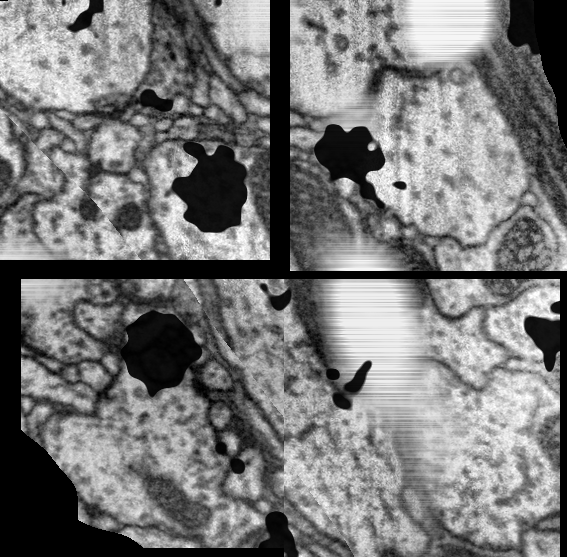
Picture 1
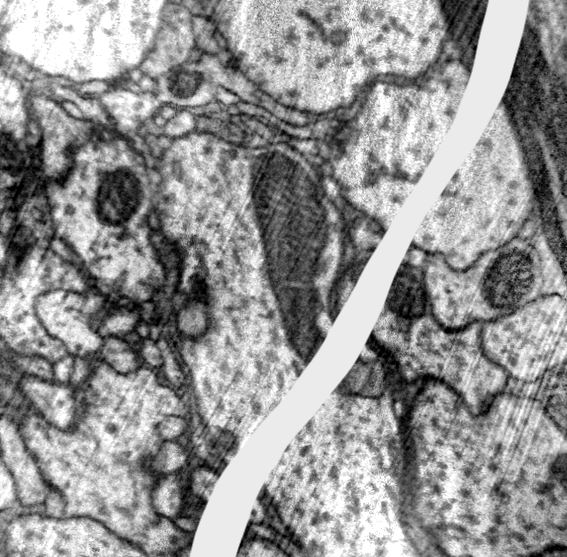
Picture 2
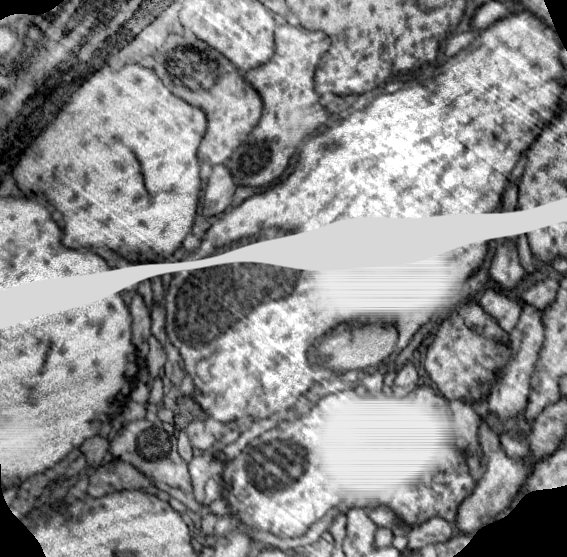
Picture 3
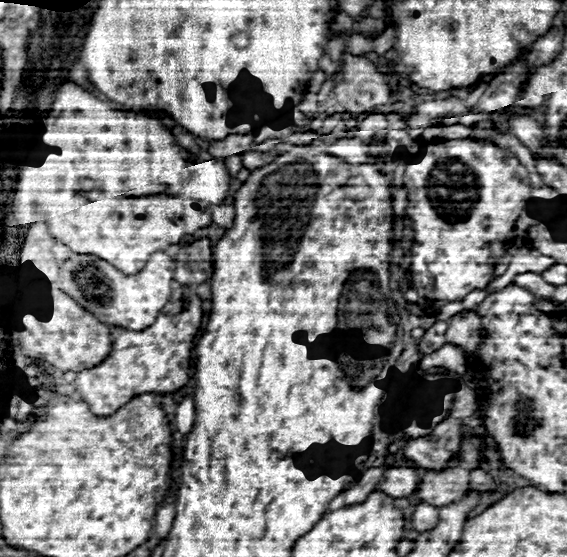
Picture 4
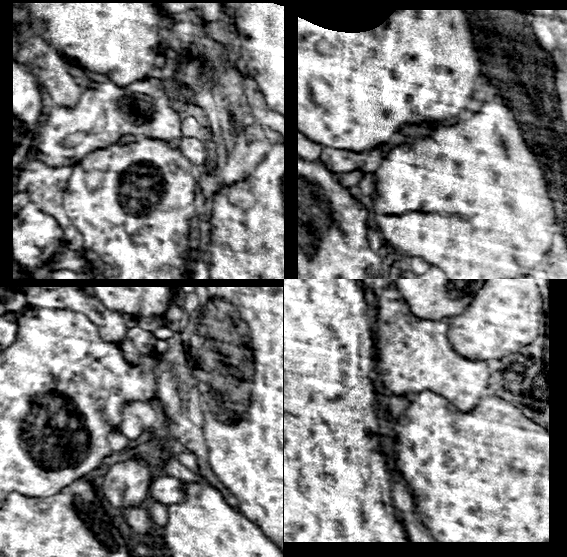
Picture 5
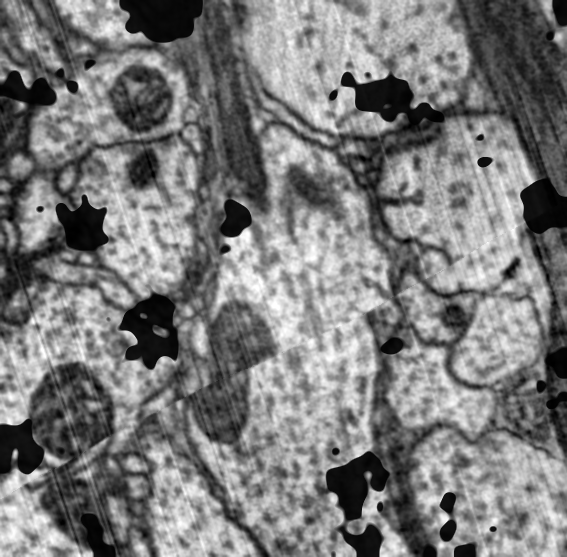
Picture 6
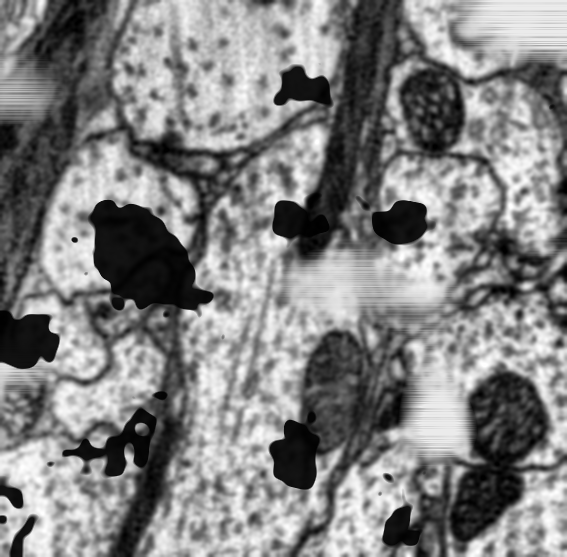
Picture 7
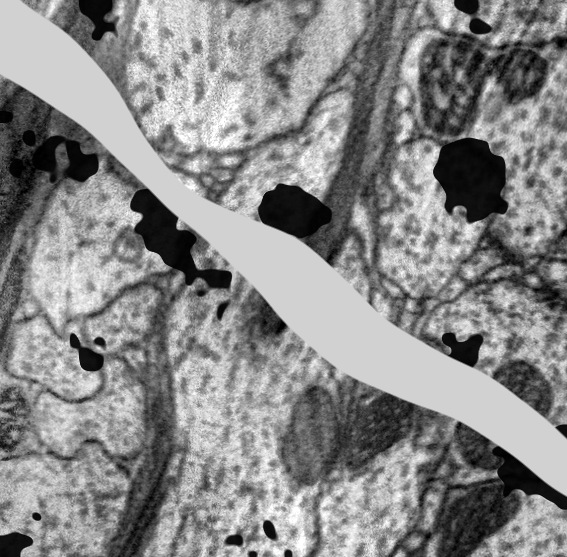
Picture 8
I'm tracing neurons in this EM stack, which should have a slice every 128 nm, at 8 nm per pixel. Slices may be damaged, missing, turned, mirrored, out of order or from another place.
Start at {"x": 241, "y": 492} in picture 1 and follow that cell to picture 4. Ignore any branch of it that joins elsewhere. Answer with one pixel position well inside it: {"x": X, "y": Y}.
{"x": 424, "y": 518}

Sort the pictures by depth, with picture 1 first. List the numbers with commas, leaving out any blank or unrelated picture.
1, 2, 3, 4, 5, 6, 7, 8

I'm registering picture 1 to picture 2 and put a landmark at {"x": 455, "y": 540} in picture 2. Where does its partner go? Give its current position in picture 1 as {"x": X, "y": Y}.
{"x": 471, "y": 526}

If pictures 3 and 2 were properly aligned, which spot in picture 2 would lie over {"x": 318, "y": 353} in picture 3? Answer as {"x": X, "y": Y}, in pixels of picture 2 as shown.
{"x": 205, "y": 278}

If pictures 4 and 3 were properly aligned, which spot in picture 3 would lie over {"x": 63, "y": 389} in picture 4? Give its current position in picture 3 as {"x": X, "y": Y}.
{"x": 286, "y": 4}

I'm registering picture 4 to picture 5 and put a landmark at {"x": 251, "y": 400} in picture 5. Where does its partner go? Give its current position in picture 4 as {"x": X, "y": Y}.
{"x": 329, "y": 388}

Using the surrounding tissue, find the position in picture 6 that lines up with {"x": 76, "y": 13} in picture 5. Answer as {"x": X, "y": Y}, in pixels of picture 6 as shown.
{"x": 77, "y": 2}

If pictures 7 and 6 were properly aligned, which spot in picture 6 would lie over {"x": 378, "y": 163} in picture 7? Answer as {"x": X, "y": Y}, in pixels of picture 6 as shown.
{"x": 202, "y": 155}

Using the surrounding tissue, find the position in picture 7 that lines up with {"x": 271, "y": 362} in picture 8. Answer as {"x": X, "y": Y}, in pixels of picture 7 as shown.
{"x": 293, "y": 332}

